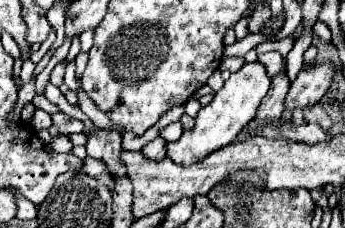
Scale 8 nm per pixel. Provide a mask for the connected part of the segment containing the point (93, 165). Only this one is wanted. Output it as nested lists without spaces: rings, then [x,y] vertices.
[[[86,158],[84,166],[82,166],[82,172],[86,172],[88,176],[92,176],[96,180],[102,180],[102,184],[106,184],[108,188],[112,188],[112,176],[108,176],[108,172],[104,172],[104,164],[100,164],[98,160]]]

